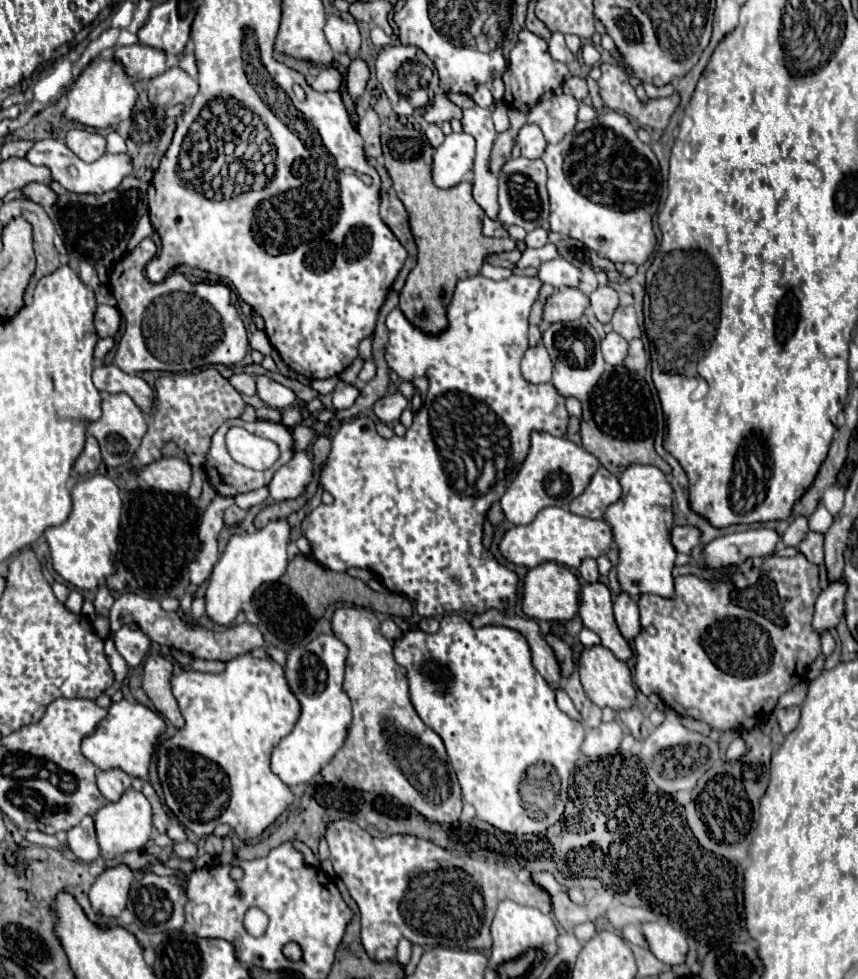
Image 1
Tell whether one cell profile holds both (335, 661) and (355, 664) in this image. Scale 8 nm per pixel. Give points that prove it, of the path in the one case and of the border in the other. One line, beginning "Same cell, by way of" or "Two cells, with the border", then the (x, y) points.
Two cells, with the border (344, 743), (353, 720), (353, 706), (350, 697), (343, 689), (348, 647), (341, 640), (338, 640), (332, 632)

